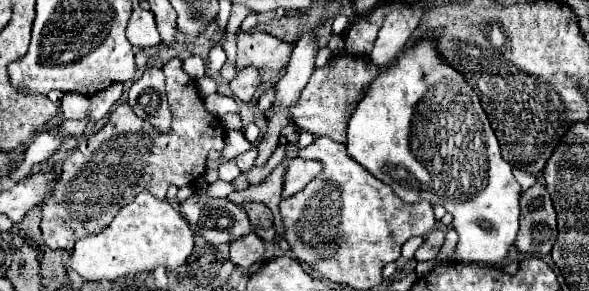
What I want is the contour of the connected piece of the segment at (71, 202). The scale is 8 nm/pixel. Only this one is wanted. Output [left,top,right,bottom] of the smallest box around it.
[40,57,224,251]

